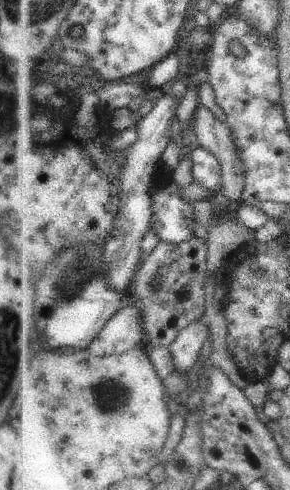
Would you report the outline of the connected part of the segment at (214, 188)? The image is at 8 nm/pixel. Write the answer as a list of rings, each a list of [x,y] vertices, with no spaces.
[[[200,146],[190,156],[193,161],[193,178],[213,193],[220,192],[224,168],[221,160],[207,147]]]

